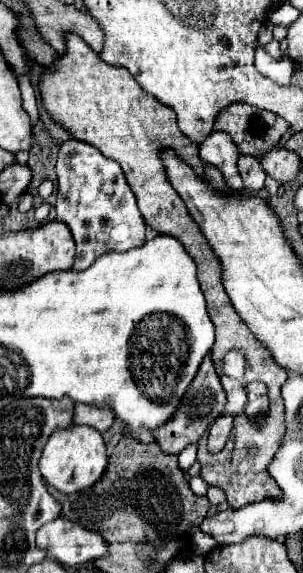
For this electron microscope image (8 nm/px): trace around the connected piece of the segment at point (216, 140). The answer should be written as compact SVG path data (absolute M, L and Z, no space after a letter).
M210 132L208 138L200 144L200 158L212 166L216 166L228 188L230 190L244 190L242 186L242 178L238 174L238 168L236 168L236 160L238 160L240 152L236 150L236 144L232 144L232 140L228 140L228 136L224 136L224 132Z

